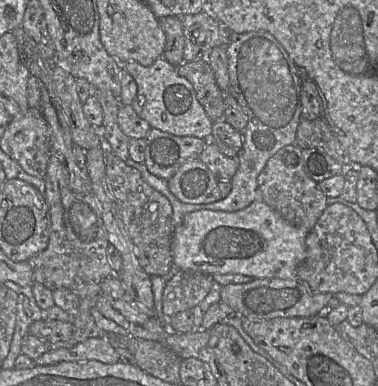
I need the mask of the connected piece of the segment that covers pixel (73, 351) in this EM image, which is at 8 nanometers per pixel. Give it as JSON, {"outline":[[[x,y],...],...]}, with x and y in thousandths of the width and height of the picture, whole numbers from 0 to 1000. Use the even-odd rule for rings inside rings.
{"outline":[[[246,868],[190,902],[119,915],[93,933],[93,943],[122,948],[177,935],[262,935],[280,943],[302,943],[317,930],[283,876]]]}

